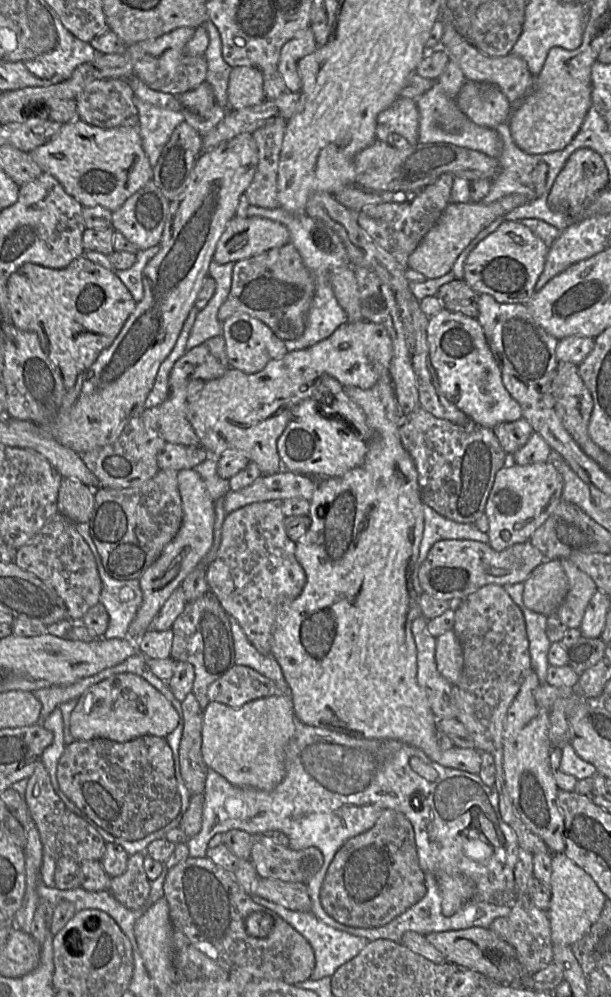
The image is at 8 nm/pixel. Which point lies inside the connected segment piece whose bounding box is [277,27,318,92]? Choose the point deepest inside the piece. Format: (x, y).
(303, 43)

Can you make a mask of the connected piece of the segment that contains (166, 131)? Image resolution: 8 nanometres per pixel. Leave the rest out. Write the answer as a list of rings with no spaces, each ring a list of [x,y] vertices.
[[[135,76],[127,81],[133,90],[133,102],[138,109],[137,124],[143,149],[152,167],[174,129],[184,121],[179,99],[167,93],[156,93]]]

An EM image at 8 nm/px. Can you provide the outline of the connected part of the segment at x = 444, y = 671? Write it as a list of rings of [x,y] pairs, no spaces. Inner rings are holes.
[[[453,629],[436,637],[435,660],[439,673],[452,685],[457,684],[463,667],[463,654]]]

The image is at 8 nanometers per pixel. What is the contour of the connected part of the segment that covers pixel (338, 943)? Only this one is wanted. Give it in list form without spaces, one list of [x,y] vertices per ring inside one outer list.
[[[252,891],[249,893],[249,895],[255,903],[275,912],[280,918],[290,924],[311,945],[315,955],[315,967],[309,978],[312,981],[320,980],[324,977],[331,977],[341,965],[357,956],[361,950],[370,942],[365,938],[357,937],[344,931],[339,931],[327,926],[311,911],[292,911],[281,905],[270,902],[258,896]]]

